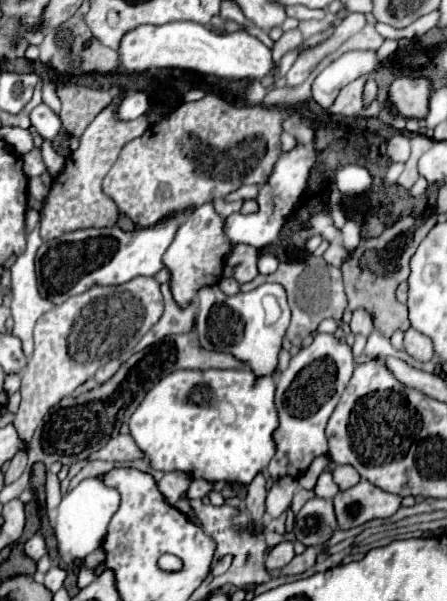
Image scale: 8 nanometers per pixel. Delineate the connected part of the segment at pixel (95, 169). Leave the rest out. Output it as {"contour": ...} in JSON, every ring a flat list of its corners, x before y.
{"contour":[[119,98,113,100,109,108,105,108,85,130,85,134,79,138,79,148,69,154,65,168,59,172,55,178,49,196,43,202,41,210,41,238,43,240,55,240,67,232,81,230,81,228,105,228,105,226,115,226,119,218,119,208,117,204,103,194,101,182,113,162,117,160,121,148,139,138,147,128,149,122,145,116,139,116,137,120,117,120,115,108,119,104]]}

